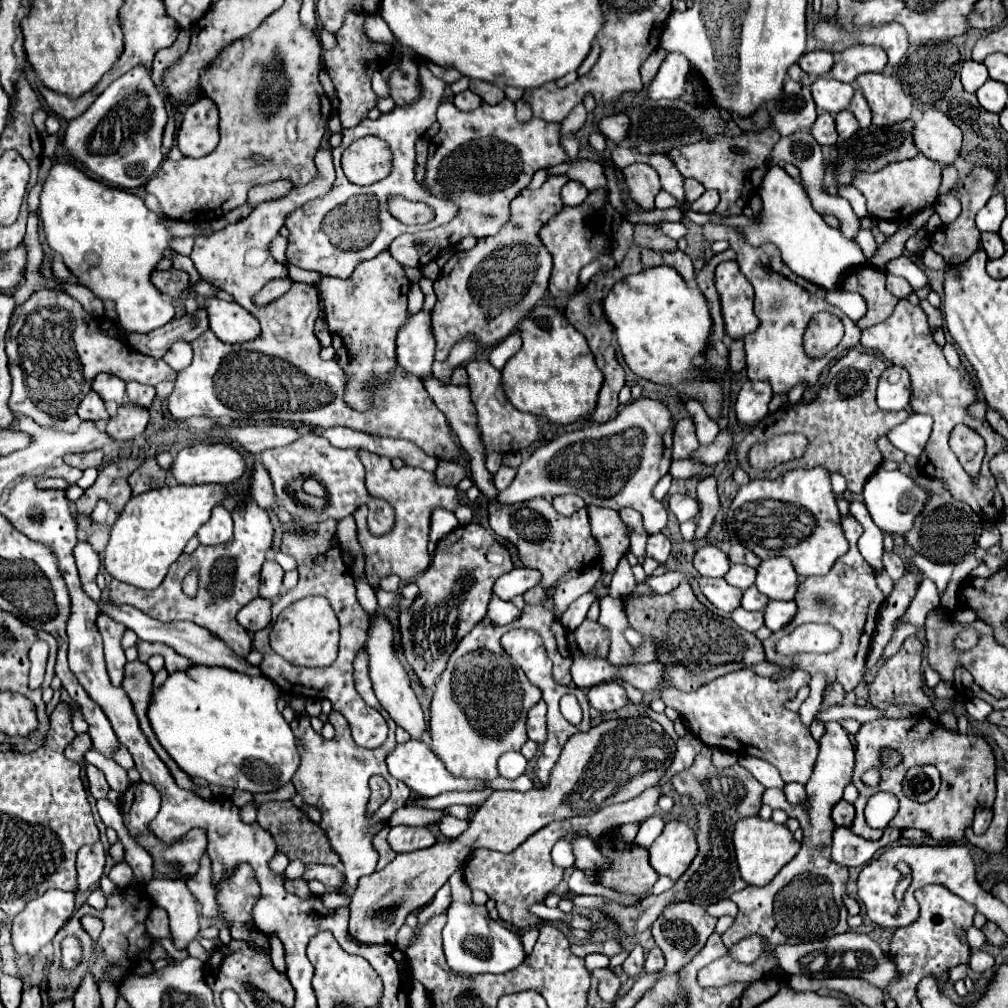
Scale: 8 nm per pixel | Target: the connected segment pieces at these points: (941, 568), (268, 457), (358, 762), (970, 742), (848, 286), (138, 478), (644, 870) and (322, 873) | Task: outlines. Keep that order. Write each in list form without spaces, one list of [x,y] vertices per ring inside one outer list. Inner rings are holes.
[[[918,554],[913,558],[913,562],[924,576],[928,577],[936,584],[939,593],[944,593],[951,580],[955,565],[934,563]]]
[[[308,433],[308,435],[300,435],[300,439],[296,439],[296,443],[290,443],[288,447],[276,447],[276,449],[262,451],[260,459],[272,477],[276,497],[284,503],[286,511],[292,517],[298,517],[308,525],[314,525],[314,523],[320,523],[326,519],[340,521],[346,515],[354,513],[360,505],[368,505],[368,509],[370,509],[369,530],[372,535],[386,535],[392,529],[392,523],[394,523],[392,507],[382,499],[372,499],[366,491],[364,465],[358,457],[358,449],[338,449],[338,447],[332,447],[332,443],[328,443],[328,439],[324,439],[322,435]],[[298,477],[304,477],[304,479],[312,477],[326,489],[326,507],[322,511],[318,511],[314,507],[304,507],[304,505],[296,503],[296,499],[290,495],[288,487]]]
[[[338,711],[330,713],[330,723],[334,725],[334,731],[336,731],[334,739],[324,739],[320,733],[316,733],[310,727],[310,721],[306,717],[296,715],[294,721],[290,723],[292,733],[296,737],[298,751],[300,751],[300,765],[296,769],[296,775],[292,777],[292,783],[308,805],[314,805],[320,809],[320,813],[322,813],[320,827],[328,833],[332,849],[340,855],[342,865],[344,865],[346,883],[350,887],[356,887],[356,883],[362,875],[370,875],[376,871],[378,851],[374,849],[372,839],[376,833],[380,833],[388,825],[392,813],[396,809],[408,805],[408,801],[410,801],[408,787],[404,787],[404,783],[400,783],[398,779],[392,779],[392,775],[386,769],[386,755],[396,745],[396,739],[394,739],[396,723],[388,715],[388,711],[380,711],[380,713],[388,723],[390,733],[388,733],[388,739],[376,749],[358,747],[350,737],[348,723],[344,721],[344,717]],[[372,775],[382,775],[390,783],[392,793],[374,815],[366,815],[366,803],[368,803],[368,795],[370,795],[368,779]]]
[[[926,713],[920,715],[910,715],[902,719],[888,719],[880,717],[874,721],[868,721],[860,727],[856,733],[856,767],[852,775],[852,783],[856,785],[860,797],[854,803],[856,807],[856,817],[852,821],[852,831],[864,839],[876,841],[882,837],[884,829],[872,829],[866,819],[864,819],[864,807],[866,801],[878,793],[886,791],[896,795],[900,807],[896,817],[888,823],[890,829],[924,829],[932,835],[934,841],[938,843],[958,843],[960,839],[966,837],[966,829],[972,827],[972,819],[976,813],[976,807],[992,807],[996,799],[996,783],[994,783],[994,773],[996,773],[996,759],[994,753],[986,741],[986,737],[978,733],[958,733],[942,727],[938,721],[932,721],[926,717]],[[890,747],[900,751],[902,755],[902,765],[886,769],[880,765],[880,749]],[[916,765],[934,765],[940,775],[942,775],[942,787],[934,799],[928,803],[914,803],[902,793],[902,779],[906,769],[916,767]],[[878,767],[882,781],[878,787],[866,787],[860,779],[860,775],[866,769]]]
[[[870,265],[850,271],[840,287],[844,291],[858,291],[868,303],[866,315],[856,322],[861,330],[888,319],[898,303],[898,297],[886,291],[886,273]]]
[[[146,459],[136,471],[132,471],[132,475],[128,477],[128,483],[132,487],[132,493],[140,495],[144,491],[162,487],[166,481],[166,475],[168,473],[156,463],[156,459]]]
[[[614,827],[612,831],[604,831],[604,835],[596,837],[594,843],[598,845],[598,851],[602,851],[604,859],[608,859],[608,867],[604,867],[604,871],[598,871],[598,883],[620,893],[620,895],[630,895],[630,897],[640,897],[646,899],[650,897],[650,889],[652,885],[658,881],[658,873],[652,869],[650,861],[648,861],[648,849],[642,845],[636,845],[634,841],[624,841],[620,837],[618,827]]]
[[[306,865],[306,879],[318,879],[328,889],[342,887],[342,871],[338,867],[322,867],[322,865]]]

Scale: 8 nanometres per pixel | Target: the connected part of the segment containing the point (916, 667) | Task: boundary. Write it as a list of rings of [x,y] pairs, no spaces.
[[[912,635],[904,641],[902,649],[878,669],[874,681],[870,683],[870,689],[868,689],[868,699],[874,709],[886,711],[890,705],[908,703],[908,705],[918,705],[926,711],[934,705],[932,697],[924,691],[924,681],[922,681],[922,673],[920,673],[920,655],[922,655],[922,643],[916,635]]]

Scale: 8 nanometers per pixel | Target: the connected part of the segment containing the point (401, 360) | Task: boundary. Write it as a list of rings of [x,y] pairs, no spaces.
[[[420,311],[408,317],[406,325],[398,333],[398,365],[418,379],[432,375],[434,361],[434,335],[430,331],[430,313]]]

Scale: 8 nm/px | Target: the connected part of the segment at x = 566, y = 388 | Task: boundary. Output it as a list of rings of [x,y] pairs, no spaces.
[[[538,303],[518,323],[518,333],[522,347],[502,369],[502,387],[512,405],[560,425],[592,413],[604,377],[594,363],[586,337],[568,323],[566,315],[556,307]]]

